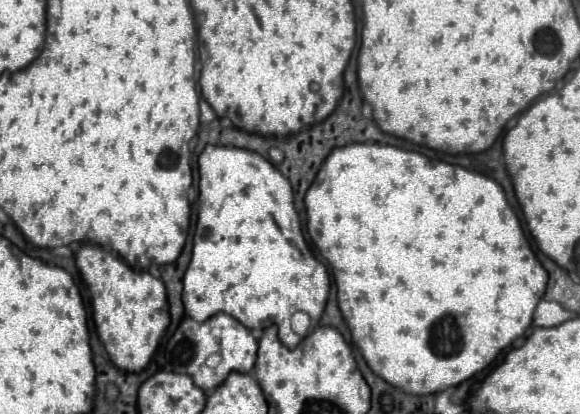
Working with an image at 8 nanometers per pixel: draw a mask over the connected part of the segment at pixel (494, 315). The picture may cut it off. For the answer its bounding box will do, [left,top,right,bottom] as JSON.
[304,142,548,394]

